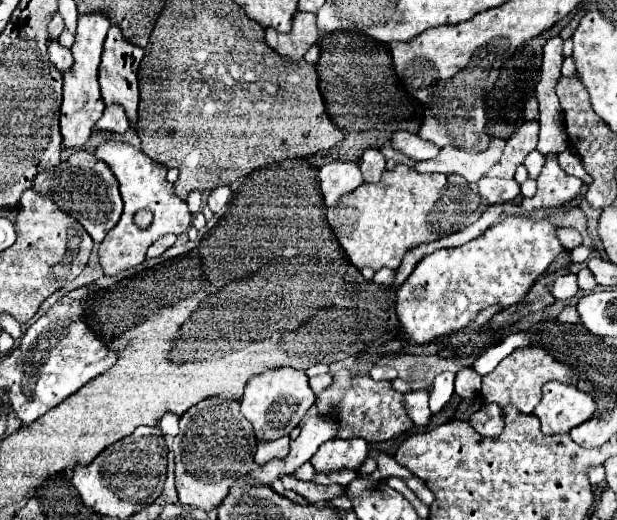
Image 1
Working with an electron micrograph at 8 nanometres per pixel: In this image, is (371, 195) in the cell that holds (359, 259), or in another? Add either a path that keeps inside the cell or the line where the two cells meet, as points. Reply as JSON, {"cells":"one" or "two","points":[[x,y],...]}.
{"cells":"one","points":[[360,227]]}

